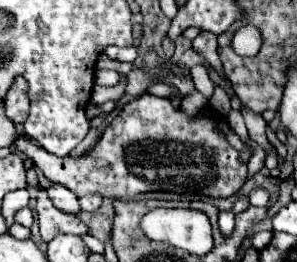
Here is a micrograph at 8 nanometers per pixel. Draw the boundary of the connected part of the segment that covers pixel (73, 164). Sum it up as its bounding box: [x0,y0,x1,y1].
[16,92,248,198]

